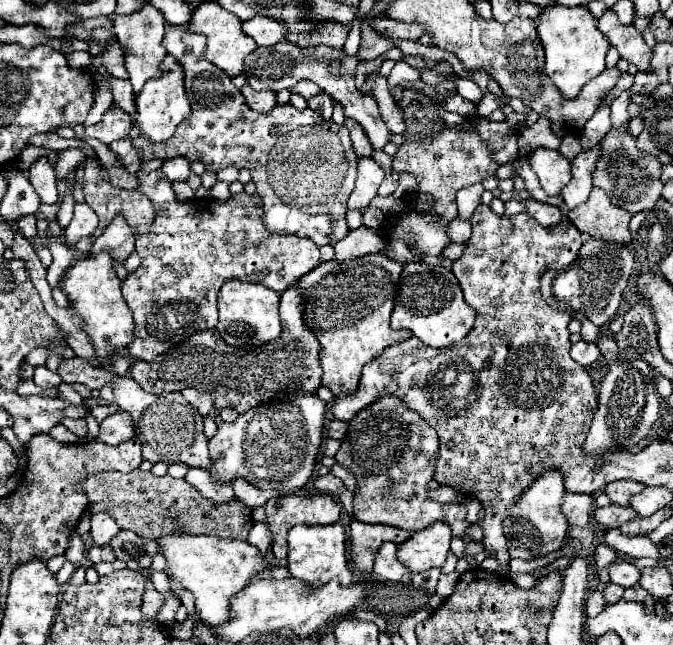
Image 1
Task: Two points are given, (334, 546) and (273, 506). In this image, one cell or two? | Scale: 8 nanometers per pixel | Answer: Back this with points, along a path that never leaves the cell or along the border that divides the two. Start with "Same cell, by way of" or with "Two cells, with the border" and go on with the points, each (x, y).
Two cells, with the border (285, 560), (288, 555), (287, 535), (288, 532), (294, 526), (300, 524), (330, 525), (340, 521)

